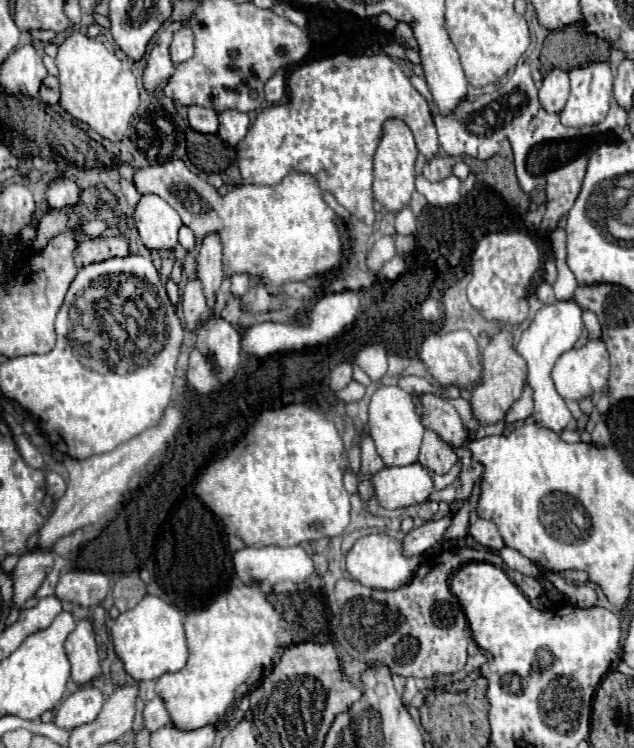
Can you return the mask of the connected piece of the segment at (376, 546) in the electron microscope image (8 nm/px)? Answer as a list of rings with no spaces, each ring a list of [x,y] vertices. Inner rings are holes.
[[[370,534],[360,538],[352,546],[352,550],[346,556],[346,570],[356,582],[364,584],[366,588],[380,588],[390,592],[402,588],[404,584],[410,584],[420,562],[422,562],[420,556],[404,556],[402,542],[398,542],[396,538],[390,538],[386,534]]]

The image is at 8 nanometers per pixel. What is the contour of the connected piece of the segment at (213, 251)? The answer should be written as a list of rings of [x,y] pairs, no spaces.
[[[210,232],[202,240],[202,248],[198,252],[198,276],[204,284],[208,306],[214,306],[214,294],[224,278],[222,270],[222,240],[218,232]]]

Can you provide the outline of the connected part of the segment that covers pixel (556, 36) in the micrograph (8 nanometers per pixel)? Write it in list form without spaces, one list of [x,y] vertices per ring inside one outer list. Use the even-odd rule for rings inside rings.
[[[580,20],[562,30],[550,30],[542,54],[550,66],[570,70],[592,60],[608,60],[610,44],[604,38],[586,32],[584,22]]]

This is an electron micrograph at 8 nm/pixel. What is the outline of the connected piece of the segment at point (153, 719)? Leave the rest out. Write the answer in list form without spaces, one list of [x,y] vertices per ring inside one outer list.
[[[154,698],[154,700],[146,702],[146,708],[144,708],[144,726],[146,726],[146,730],[154,732],[154,730],[162,728],[168,722],[170,722],[170,716],[168,716],[168,710],[164,708],[164,700]]]

